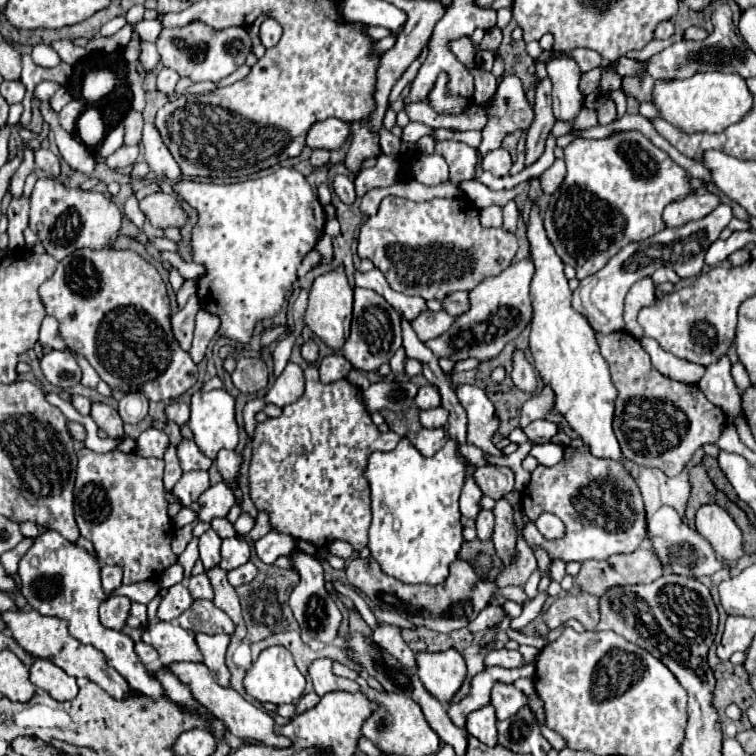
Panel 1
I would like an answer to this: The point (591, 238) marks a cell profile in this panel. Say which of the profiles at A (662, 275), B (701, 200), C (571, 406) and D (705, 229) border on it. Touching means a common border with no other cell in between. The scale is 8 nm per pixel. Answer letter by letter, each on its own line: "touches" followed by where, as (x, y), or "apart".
A: apart
B: touches (671, 203)
C: touches (550, 242)
D: touches (620, 249)

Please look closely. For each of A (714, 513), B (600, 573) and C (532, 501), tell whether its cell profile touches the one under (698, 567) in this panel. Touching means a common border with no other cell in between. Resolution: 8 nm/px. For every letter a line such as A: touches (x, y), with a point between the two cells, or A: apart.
A: touches (710, 544)
B: touches (659, 559)
C: touches (646, 525)

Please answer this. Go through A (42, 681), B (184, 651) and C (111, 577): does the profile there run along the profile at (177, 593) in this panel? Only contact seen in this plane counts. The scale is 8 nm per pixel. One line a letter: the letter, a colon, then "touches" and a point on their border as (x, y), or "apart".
A: apart
B: touches (167, 621)
C: apart

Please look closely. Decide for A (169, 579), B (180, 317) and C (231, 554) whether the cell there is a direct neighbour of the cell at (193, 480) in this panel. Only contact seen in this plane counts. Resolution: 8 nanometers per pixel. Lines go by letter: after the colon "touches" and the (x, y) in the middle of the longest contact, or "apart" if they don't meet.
A: apart
B: apart
C: apart

